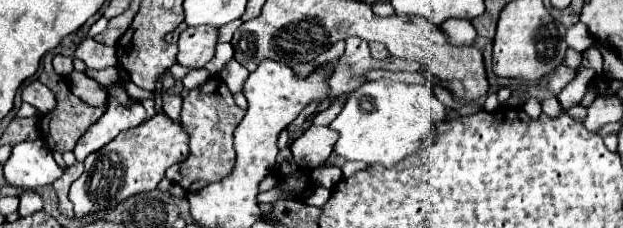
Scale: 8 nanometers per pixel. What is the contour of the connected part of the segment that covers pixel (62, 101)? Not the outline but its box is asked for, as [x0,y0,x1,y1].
[38,53,106,153]

